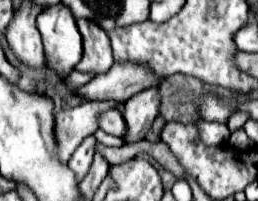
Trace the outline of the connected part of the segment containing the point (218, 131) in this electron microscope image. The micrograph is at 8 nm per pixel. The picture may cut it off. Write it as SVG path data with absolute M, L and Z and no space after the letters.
M198 120L195 125L204 143L223 143L227 142L230 137L229 128L225 124Z

